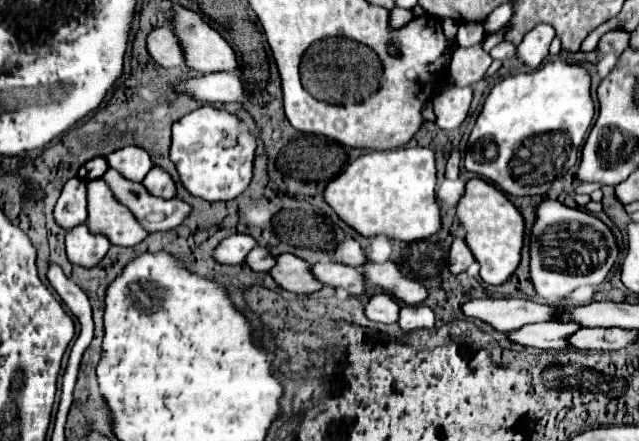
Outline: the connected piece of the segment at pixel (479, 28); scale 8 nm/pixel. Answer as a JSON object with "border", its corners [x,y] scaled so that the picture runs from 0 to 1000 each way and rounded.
{"border":[[[723,50],[718,54],[714,93],[718,104],[736,107],[751,98],[759,82],[757,59],[754,52]]]}

